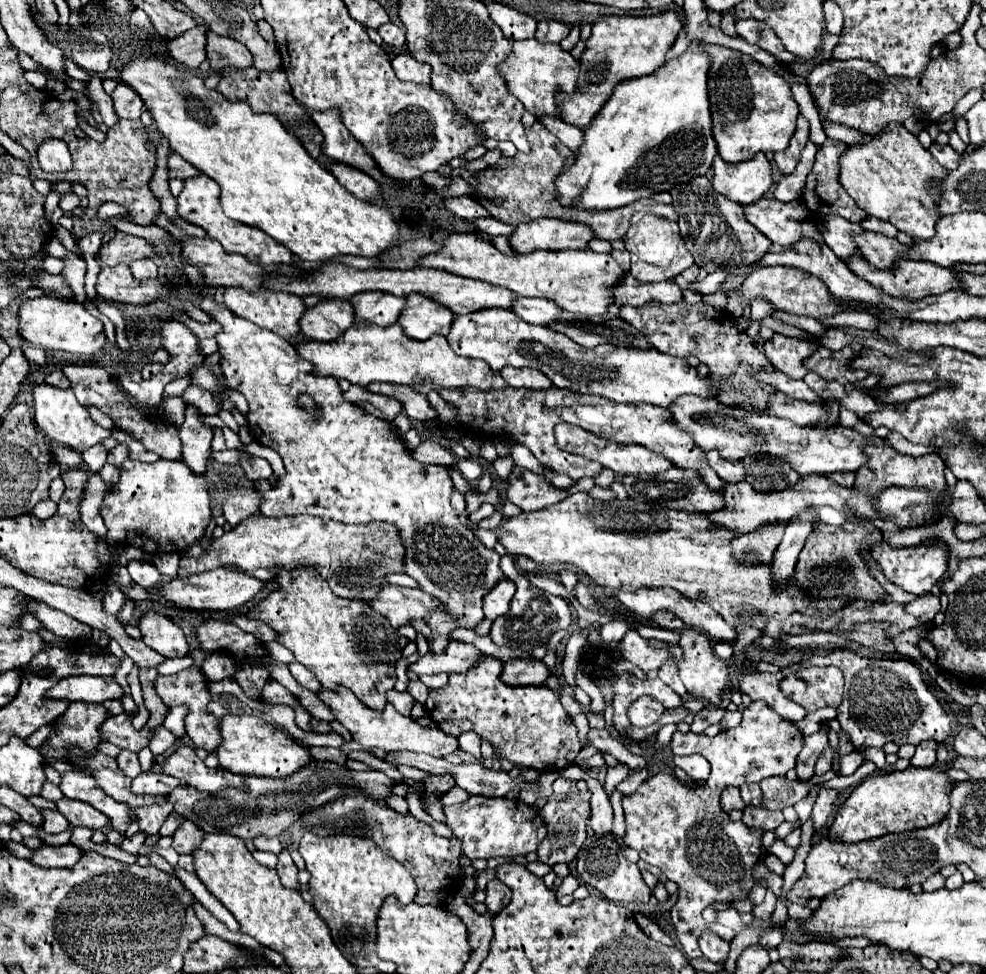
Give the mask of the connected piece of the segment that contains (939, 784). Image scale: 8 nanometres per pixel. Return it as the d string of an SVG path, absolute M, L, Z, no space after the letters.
M908 767L904 771L890 771L880 777L868 777L842 803L828 837L856 843L888 833L904 833L936 825L950 809L950 785L954 785L954 781L936 767Z

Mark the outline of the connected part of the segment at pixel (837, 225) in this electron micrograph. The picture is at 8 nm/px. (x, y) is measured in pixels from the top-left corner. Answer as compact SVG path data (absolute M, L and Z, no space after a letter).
M828 215L824 219L820 219L820 231L824 237L824 243L834 251L834 255L842 261L848 261L850 257L858 257L862 255L854 237L858 237L860 233L866 233L866 229L860 223L850 223L842 217L834 217Z

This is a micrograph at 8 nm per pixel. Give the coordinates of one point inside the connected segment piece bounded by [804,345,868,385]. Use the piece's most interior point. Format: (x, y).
(831, 365)

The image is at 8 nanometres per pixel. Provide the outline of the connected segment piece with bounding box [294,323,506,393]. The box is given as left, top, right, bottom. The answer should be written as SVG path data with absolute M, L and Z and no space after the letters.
M398 323L382 329L380 325L352 325L342 337L328 343L318 343L312 339L294 343L298 355L306 357L314 365L314 373L330 375L336 379L348 379L356 385L370 385L374 381L388 383L404 383L414 387L420 393L428 393L430 389L442 387L476 387L476 389L500 389L506 387L502 375L492 371L486 361L456 355L450 349L450 343L442 335L434 335L426 341L412 341L402 333Z

